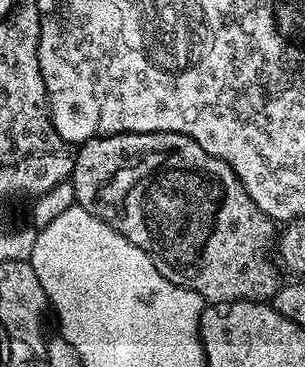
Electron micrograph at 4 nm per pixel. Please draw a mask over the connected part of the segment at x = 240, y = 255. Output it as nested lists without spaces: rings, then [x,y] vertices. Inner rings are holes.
[[[124,132],[114,136],[98,136],[97,139],[89,140],[76,149],[71,183],[74,186],[76,204],[80,208],[87,210],[87,214],[95,214],[95,218],[107,222],[107,226],[123,234],[127,242],[139,246],[139,250],[143,250],[149,255],[151,262],[155,262],[155,270],[159,270],[159,274],[163,274],[167,282],[175,282],[175,286],[195,290],[195,294],[199,294],[209,304],[234,304],[237,300],[269,302],[283,283],[283,277],[277,273],[278,265],[271,255],[271,249],[275,244],[275,232],[273,236],[275,221],[267,214],[263,214],[259,206],[255,206],[251,194],[247,194],[243,182],[234,174],[231,166],[227,166],[227,162],[207,154],[207,150],[203,150],[203,146],[199,146],[199,142],[195,142],[189,136],[178,132]]]

